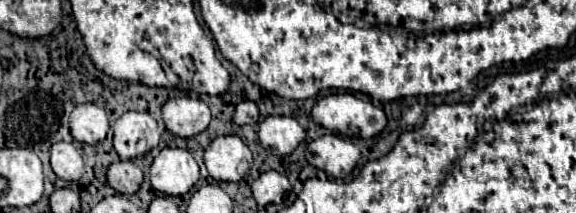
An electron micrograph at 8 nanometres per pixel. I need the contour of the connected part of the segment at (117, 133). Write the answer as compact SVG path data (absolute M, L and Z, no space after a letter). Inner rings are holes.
M124 113L114 125L114 149L122 161L140 157L158 147L160 131L156 119L148 113Z

